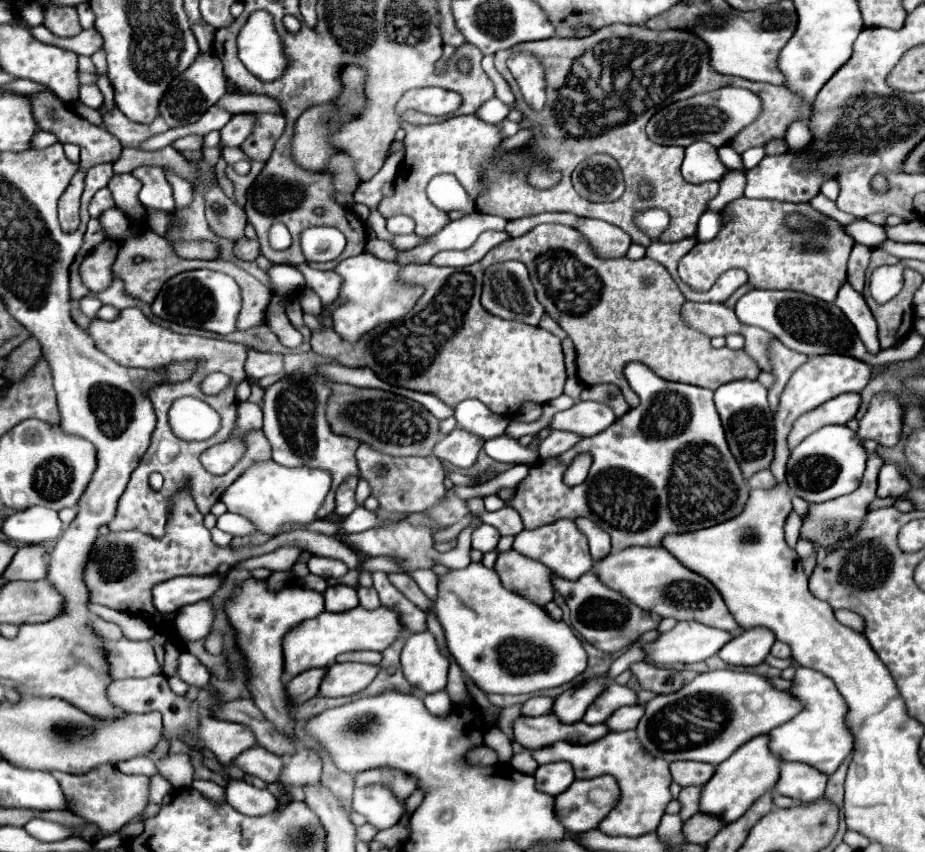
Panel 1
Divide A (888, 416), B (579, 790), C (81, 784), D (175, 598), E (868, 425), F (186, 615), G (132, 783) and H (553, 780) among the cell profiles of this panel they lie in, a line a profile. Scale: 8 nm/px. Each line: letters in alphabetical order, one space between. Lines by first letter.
A E
B
C G
D
F
H

